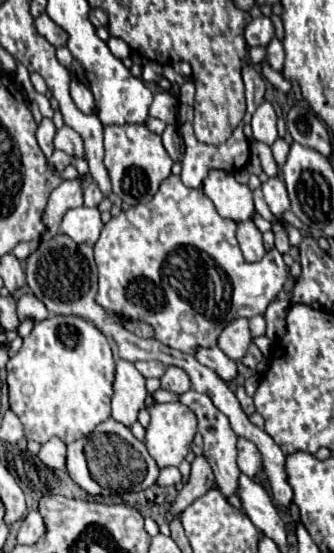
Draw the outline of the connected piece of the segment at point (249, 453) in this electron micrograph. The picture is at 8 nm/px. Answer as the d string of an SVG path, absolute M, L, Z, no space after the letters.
M238 439L238 467L248 477L254 477L262 469L262 455L248 439Z

